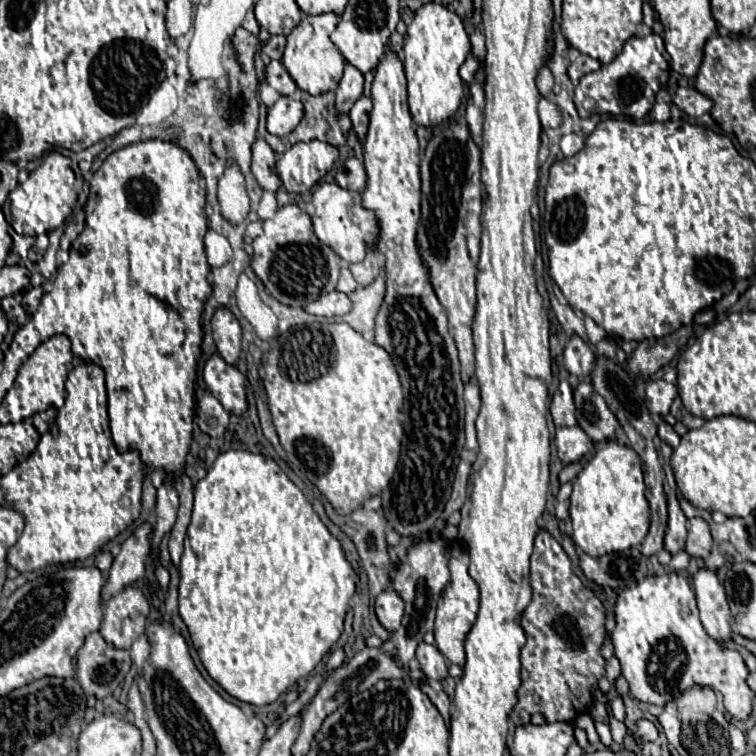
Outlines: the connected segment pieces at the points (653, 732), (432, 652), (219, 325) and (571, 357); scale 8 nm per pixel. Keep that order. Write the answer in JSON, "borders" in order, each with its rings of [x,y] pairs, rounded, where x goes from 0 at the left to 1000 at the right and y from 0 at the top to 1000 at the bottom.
{"borders":[[[[856,951],[843,954],[843,975],[848,980],[864,980],[864,978],[869,978],[869,972],[872,972],[872,967],[869,967],[866,956],[861,956]]],[[[554,851],[552,856],[552,874],[557,880],[557,888],[565,893],[565,898],[589,898],[591,890],[591,872],[583,866],[583,861],[578,861],[575,853],[565,853],[565,851]]],[[[287,409],[282,422],[282,448],[287,454],[290,470],[303,480],[311,483],[319,470],[319,430],[303,409]]],[[[758,443],[747,454],[745,464],[747,488],[761,499],[779,499],[784,480],[787,480],[787,467],[782,464],[782,459],[766,443]]]]}

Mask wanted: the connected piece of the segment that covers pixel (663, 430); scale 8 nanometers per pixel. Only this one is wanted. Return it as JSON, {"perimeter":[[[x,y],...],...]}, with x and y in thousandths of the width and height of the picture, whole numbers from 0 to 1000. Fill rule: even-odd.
{"perimeter":[[[874,558],[870,562],[869,574],[876,583],[881,585],[890,593],[896,591],[901,582],[901,578],[893,571],[890,563],[881,558]]]}

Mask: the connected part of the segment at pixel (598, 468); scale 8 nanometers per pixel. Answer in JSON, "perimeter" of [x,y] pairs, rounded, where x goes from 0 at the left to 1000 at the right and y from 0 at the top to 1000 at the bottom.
{"perimeter":[[[803,583],[769,620],[758,636],[755,652],[755,713],[776,734],[795,737],[811,729],[827,729],[851,718],[858,702],[858,665],[853,660],[853,639],[845,602],[816,583]]]}

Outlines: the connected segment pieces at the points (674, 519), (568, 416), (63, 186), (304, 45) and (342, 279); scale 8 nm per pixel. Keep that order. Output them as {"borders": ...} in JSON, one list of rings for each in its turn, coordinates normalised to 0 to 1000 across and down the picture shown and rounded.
{"borders":[[[[885,657],[885,694],[880,702],[880,726],[893,734],[903,729],[909,713],[909,684],[903,681],[893,657]]],[[[745,501],[737,520],[731,522],[731,530],[729,530],[729,549],[731,549],[731,557],[737,565],[742,562],[761,562],[763,554],[761,554],[761,533],[758,533],[758,509]]],[[[73,200],[65,202],[60,213],[40,229],[38,235],[12,257],[17,303],[24,310],[49,312],[81,300],[94,284],[110,245],[111,237],[97,229],[91,208]]],[[[443,17],[430,20],[406,20],[398,25],[398,30],[380,46],[380,62],[374,70],[374,86],[382,94],[385,104],[393,110],[398,120],[406,120],[409,126],[425,126],[430,120],[443,120],[446,110],[451,107],[456,78],[448,70],[448,65],[438,54],[438,41],[446,33]]],[[[454,351],[454,353],[451,353],[451,361],[448,361],[448,377],[446,377],[446,382],[448,382],[451,388],[464,388],[470,380],[472,380],[472,374],[470,374],[462,353]]]]}

